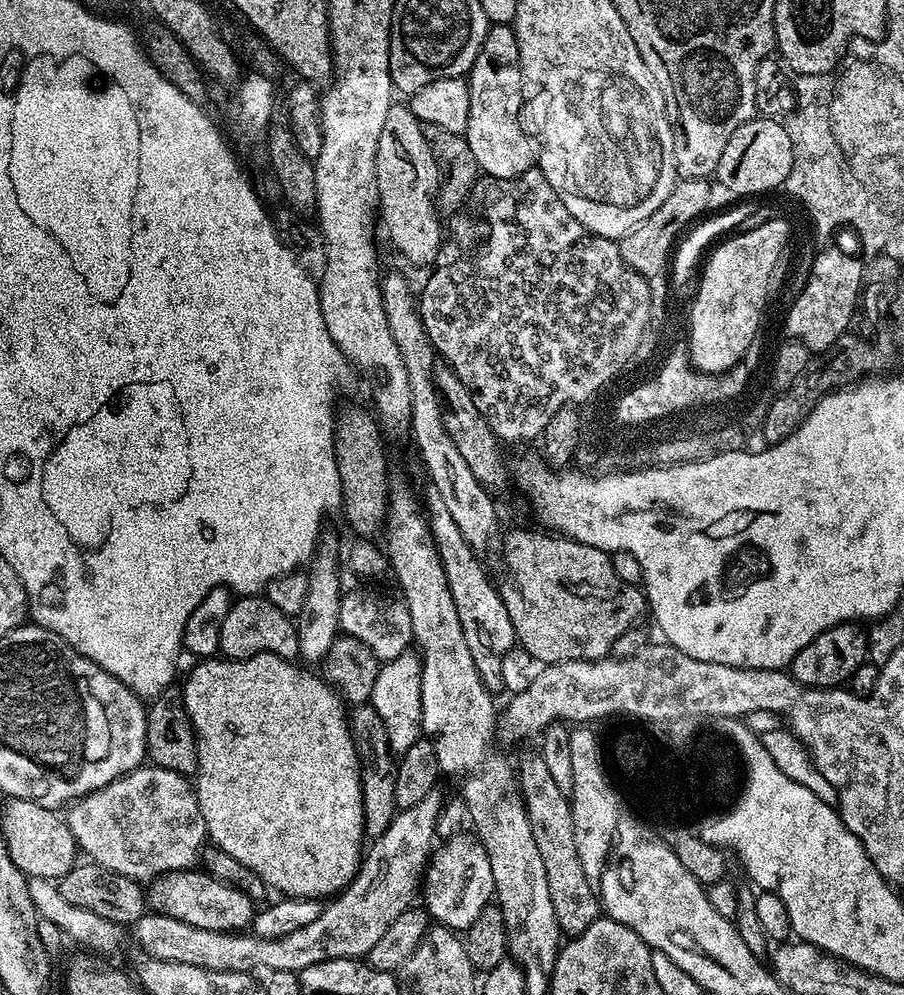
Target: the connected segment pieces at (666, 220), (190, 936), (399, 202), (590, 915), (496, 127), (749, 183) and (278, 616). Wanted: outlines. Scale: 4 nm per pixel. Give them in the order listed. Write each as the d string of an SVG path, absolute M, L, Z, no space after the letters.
M704 178L677 179L676 185L670 190L670 198L666 198L666 202L662 202L662 206L658 206L658 210L654 210L650 218L646 218L638 226L631 228L625 236L620 237L620 254L626 266L647 277L663 272L669 267L674 245L708 204L708 183Z
M433 790L418 802L418 806L401 808L386 826L380 836L375 837L367 845L362 856L362 863L351 884L331 901L332 904L321 909L318 918L310 922L310 926L302 926L302 930L294 930L294 934L286 934L281 940L264 940L255 934L233 934L231 932L215 932L214 930L198 930L198 926L190 926L190 922L182 922L178 918L145 914L136 921L136 944L144 951L145 957L166 962L186 962L190 966L198 966L215 972L247 972L255 973L255 968L264 968L268 972L286 970L300 973L306 966L321 964L327 960L354 960L367 957L370 950L378 943L378 938L386 934L390 922L398 918L412 903L412 895L417 895L422 884L422 877L428 861L437 843L436 819L440 809L444 807L445 797Z
M394 102L390 110L386 110L386 122L382 122L376 151L378 216L384 219L389 242L412 266L428 266L440 248L438 193L442 181L420 126L419 118L409 110L407 103Z
M535 751L532 752L526 753L521 758L520 768L518 764L518 789L520 797L524 800L524 809L528 815L530 830L534 830L534 843L538 845L538 855L542 857L542 866L546 866L546 882L550 886L550 902L554 902L556 921L561 933L565 937L571 938L577 936L582 930L586 930L586 926L590 926L590 922L597 920L602 915L602 907L596 889L586 878L578 848L574 842L574 825L569 797L564 796L561 790L558 790L557 783L546 770L546 763L543 762L542 756Z
M511 23L495 24L489 27L484 36L482 46L472 63L471 72L467 73L468 89L470 90L470 122L467 137L470 150L474 150L474 158L478 162L480 172L494 180L505 180L521 176L527 168L534 164L534 144L528 141L524 128L520 125L520 103L524 100L526 81L520 71L520 55L518 54L518 38L515 27Z
M753 118L746 121L726 142L726 150L722 150L722 158L718 158L718 166L714 173L715 179L720 179L720 184L728 192L733 192L736 198L756 198L759 192L768 192L787 181L792 165L792 143L787 127L776 118Z
M241 595L221 624L219 651L229 660L245 660L269 652L289 662L295 661L300 647L293 617L282 614L282 610L278 610L278 606L271 604L263 595Z

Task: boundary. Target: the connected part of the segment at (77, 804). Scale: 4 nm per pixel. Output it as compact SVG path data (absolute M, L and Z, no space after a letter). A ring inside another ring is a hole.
M141 766L133 772L119 776L114 782L73 800L66 808L66 819L76 847L84 852L93 864L101 864L114 874L122 874L131 880L151 882L167 872L187 872L201 863L202 853L208 840L206 822L198 806L193 781L181 772Z

